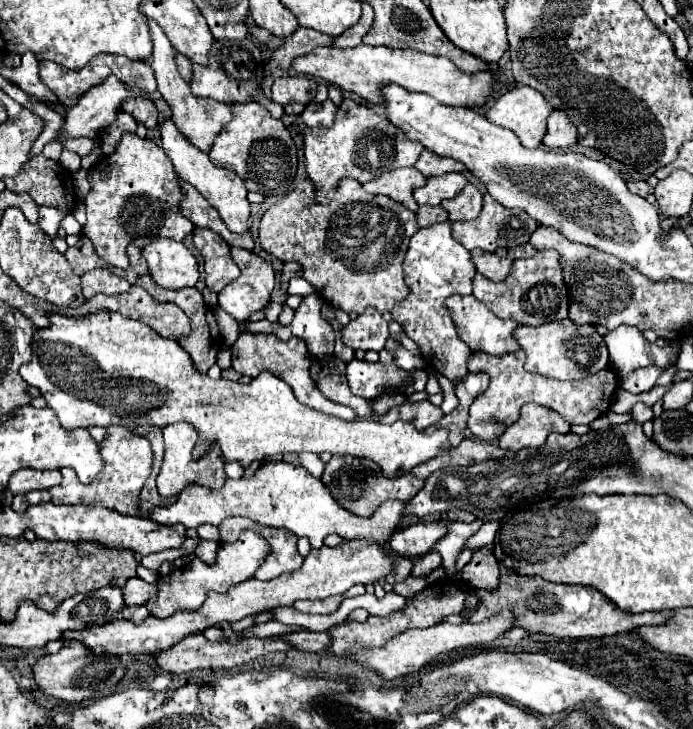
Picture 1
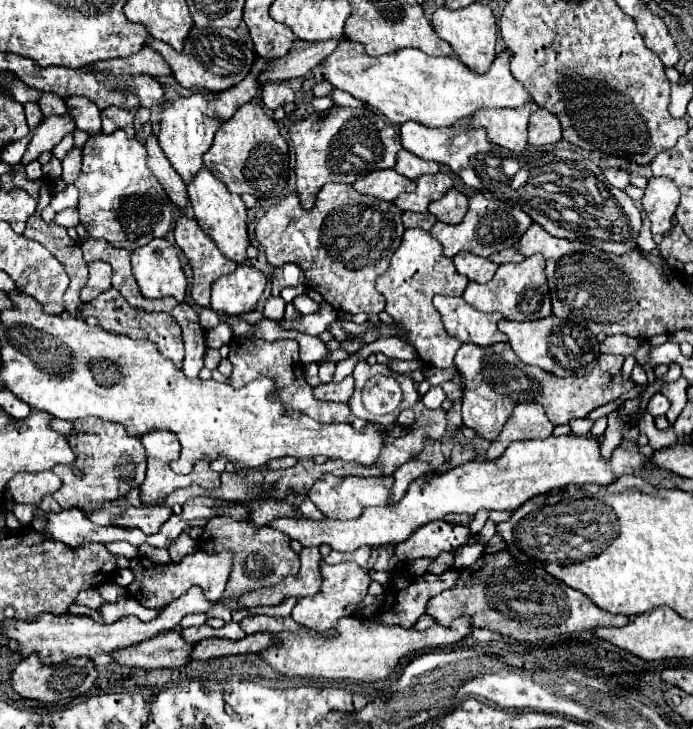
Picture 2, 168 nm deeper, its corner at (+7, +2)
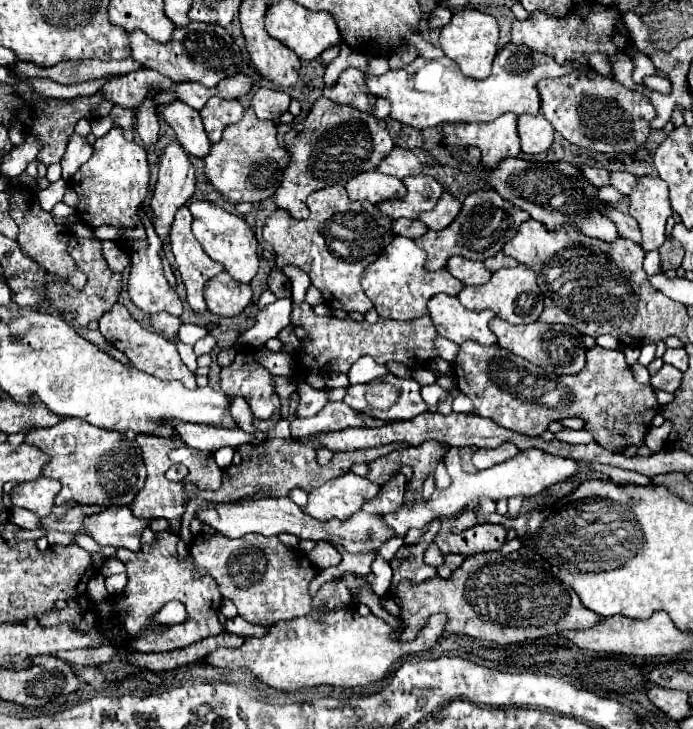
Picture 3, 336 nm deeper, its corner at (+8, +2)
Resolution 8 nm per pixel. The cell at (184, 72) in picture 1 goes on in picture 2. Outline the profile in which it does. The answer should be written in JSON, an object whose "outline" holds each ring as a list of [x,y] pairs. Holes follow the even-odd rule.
{"outline":[[[145,46],[137,54],[131,54],[129,58],[113,58],[113,60],[103,60],[93,64],[97,70],[105,70],[111,74],[151,74],[151,76],[171,76],[173,72],[169,70],[169,64],[153,50],[151,46]]]}

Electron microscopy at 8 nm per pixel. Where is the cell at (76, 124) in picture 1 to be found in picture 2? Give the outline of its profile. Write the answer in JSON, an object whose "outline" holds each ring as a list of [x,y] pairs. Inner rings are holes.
{"outline":[[[67,110],[63,116],[51,116],[51,118],[45,118],[37,132],[33,134],[29,146],[27,146],[27,152],[23,154],[23,160],[21,164],[29,164],[33,160],[39,158],[41,152],[47,152],[47,150],[53,150],[67,134],[71,134],[75,130],[75,118],[71,114],[71,110]]]}

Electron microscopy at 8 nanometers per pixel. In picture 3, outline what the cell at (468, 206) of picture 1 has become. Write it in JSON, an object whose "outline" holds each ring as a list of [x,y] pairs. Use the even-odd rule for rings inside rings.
{"outline":[[[444,192],[438,200],[438,204],[430,210],[420,214],[420,222],[424,222],[428,226],[428,230],[444,230],[460,212],[462,202],[458,202],[454,196],[450,196],[448,192]]]}

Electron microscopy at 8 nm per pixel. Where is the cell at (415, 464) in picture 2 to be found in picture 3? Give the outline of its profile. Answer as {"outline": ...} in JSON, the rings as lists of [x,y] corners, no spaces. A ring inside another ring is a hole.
{"outline":[[[396,474],[392,480],[388,480],[386,484],[380,486],[380,494],[376,494],[376,498],[366,502],[362,506],[362,510],[364,512],[374,512],[374,514],[394,512],[396,508],[402,506],[404,492],[406,492],[406,476]]]}

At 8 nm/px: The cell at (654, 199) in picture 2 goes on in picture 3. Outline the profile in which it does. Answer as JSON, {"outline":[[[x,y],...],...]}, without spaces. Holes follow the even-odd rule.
{"outline":[[[642,176],[628,196],[630,216],[638,222],[642,232],[640,248],[646,252],[658,250],[666,238],[666,220],[672,216],[668,200],[668,184],[660,178]]]}

